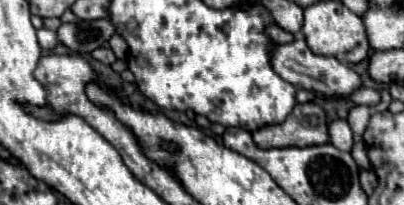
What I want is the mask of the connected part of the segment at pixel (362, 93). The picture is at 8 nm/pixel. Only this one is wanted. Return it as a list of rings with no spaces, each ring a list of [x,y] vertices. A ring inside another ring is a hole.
[[[360,88],[350,96],[350,100],[358,106],[376,106],[380,102],[380,94],[372,88]]]

